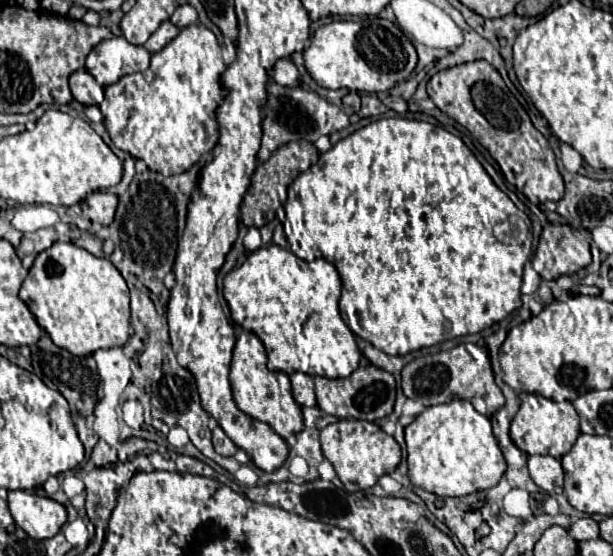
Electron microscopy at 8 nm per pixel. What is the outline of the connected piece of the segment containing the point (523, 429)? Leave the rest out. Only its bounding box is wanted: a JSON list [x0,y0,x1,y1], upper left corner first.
[511,395,579,459]

